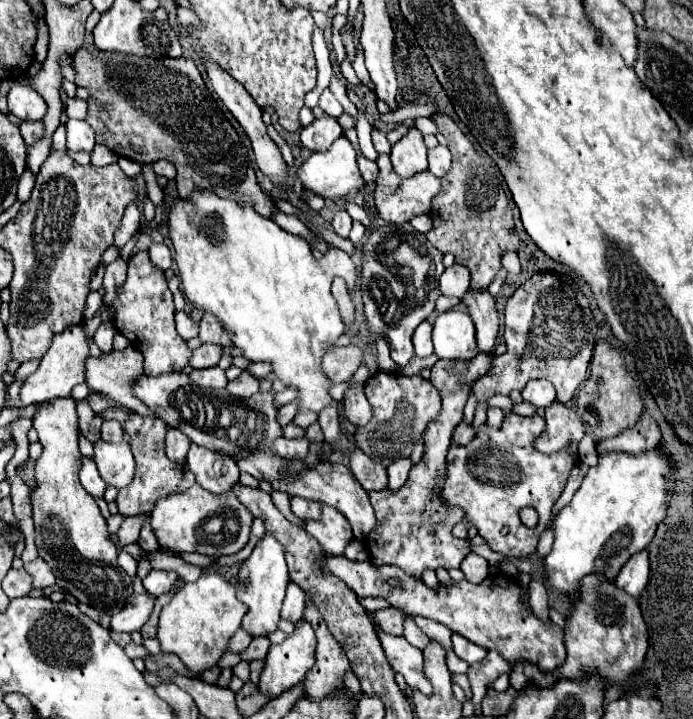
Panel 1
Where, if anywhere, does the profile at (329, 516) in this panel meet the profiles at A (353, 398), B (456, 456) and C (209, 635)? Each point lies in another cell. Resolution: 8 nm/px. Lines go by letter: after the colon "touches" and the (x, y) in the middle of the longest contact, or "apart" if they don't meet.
A: apart
B: apart
C: apart

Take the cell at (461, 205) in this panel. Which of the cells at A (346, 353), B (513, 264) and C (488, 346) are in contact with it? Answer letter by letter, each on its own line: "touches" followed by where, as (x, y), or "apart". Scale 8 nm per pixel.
A: apart
B: touches (503, 253)
C: touches (478, 289)

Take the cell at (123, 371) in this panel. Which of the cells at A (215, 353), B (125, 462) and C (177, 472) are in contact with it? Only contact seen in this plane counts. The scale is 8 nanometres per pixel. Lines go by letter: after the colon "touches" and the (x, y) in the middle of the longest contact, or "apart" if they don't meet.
A: apart
B: apart
C: touches (140, 414)

